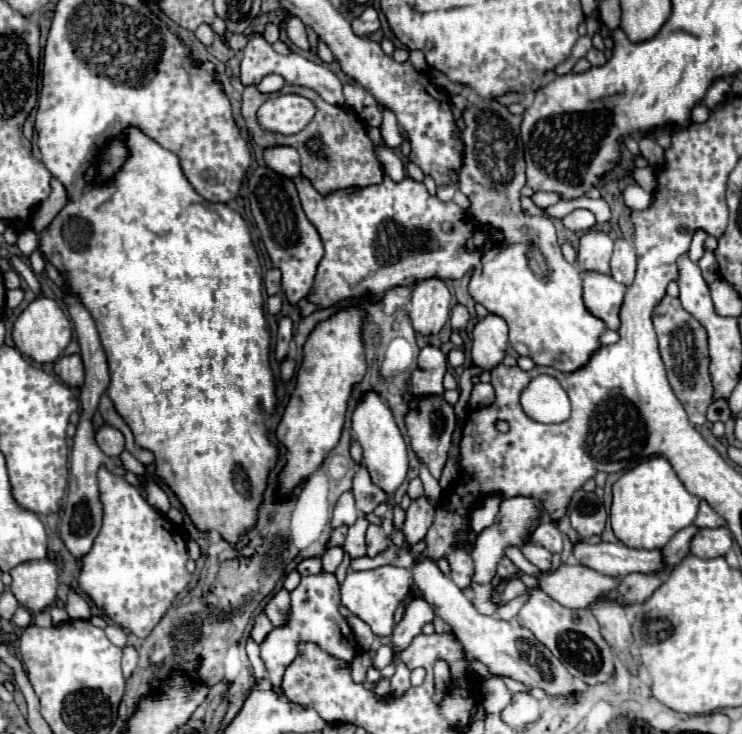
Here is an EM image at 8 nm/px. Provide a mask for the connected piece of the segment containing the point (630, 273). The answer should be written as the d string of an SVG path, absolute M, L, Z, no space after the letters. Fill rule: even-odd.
M618 238L614 242L614 254L612 254L612 278L616 282L622 282L626 286L632 284L636 272L636 250L628 240Z

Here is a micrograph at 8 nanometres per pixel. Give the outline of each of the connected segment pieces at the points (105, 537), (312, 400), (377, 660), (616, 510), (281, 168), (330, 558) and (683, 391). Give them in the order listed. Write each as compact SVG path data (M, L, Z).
M106 466L98 470L98 486L104 504L104 524L90 552L78 560L78 586L114 624L130 630L138 638L146 638L146 634L150 634L150 630L160 622L164 612L172 606L172 602L186 590L192 580L192 574L186 570L186 540L176 524L172 524L164 514L156 512L144 500L138 486L128 484L122 476L112 474Z
M348 306L316 324L310 332L304 344L304 360L296 376L296 388L276 430L278 440L286 446L288 458L286 468L280 474L282 486L290 486L290 482L298 482L298 478L312 476L338 444L352 388L362 382L368 368L362 342L364 322L366 312L358 306Z
M382 644L382 646L378 648L372 664L374 664L378 670L382 670L390 660L392 660L392 646L390 646L390 644Z
M662 456L648 458L622 474L612 488L610 524L616 538L630 548L662 548L678 530L690 526L698 514L700 498L690 494L678 480L670 462Z
M276 146L276 148L266 148L264 150L264 162L268 168L274 172L286 176L286 178L296 178L300 174L300 158L298 152L290 146Z
M342 547L330 548L324 556L322 556L322 566L326 572L334 573L340 565L344 555Z
M664 296L652 312L654 330L658 336L660 356L666 366L666 374L676 398L682 402L688 418L694 426L706 424L706 410L714 402L714 386L710 378L710 356L708 356L708 334L702 324L688 314L678 298Z

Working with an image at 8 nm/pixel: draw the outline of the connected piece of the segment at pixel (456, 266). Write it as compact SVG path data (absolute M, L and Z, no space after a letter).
M298 176L294 182L300 194L302 208L308 220L316 226L326 248L324 258L318 266L314 290L308 296L318 306L328 308L344 298L364 296L368 292L382 298L386 290L398 284L410 286L418 280L432 278L434 274L450 280L462 278L468 270L480 264L480 258L486 250L468 250L466 242L474 234L474 222L462 218L464 210L456 202L440 202L436 196L432 198L426 186L414 182L410 176L406 176L402 182L392 182L388 176L384 176L382 184L372 184L366 188L342 188L328 192L326 196L318 194L302 176Z

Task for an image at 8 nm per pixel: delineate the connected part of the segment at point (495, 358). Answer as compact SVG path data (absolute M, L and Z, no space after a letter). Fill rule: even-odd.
M488 314L480 320L472 332L472 348L470 350L471 366L464 369L470 370L472 377L479 376L486 370L496 368L504 360L504 352L508 346L508 326L502 318Z

